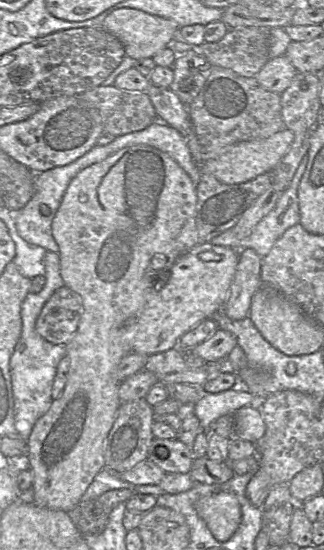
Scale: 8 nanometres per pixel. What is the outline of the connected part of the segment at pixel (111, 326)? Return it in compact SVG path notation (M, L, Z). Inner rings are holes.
M132 145L125 147L116 153L113 153L112 155L108 156L104 160L92 164L85 169L81 170L70 182L68 188L66 189L64 196L62 198L61 204L58 208L58 211L56 212L56 215L53 219L52 222L52 235L55 240L55 242L59 246L59 257L60 257L60 273L61 277L64 281L64 284L79 294L82 299L82 304L83 304L83 314L81 316L78 328L74 336L71 338L71 340L66 344L66 355L70 359L70 367L67 375L67 383L65 385L65 388L62 392L62 394L55 400L53 400L49 410L41 417L38 419L38 421L35 423L31 434L27 440L27 446L28 446L28 455L27 455L27 465L32 469L34 480L33 480L33 491L34 491L34 503L40 507L45 507L48 509L54 509L54 510L62 510L65 512L69 512L73 510L81 501L81 497L83 494L86 492L87 488L93 481L94 477L105 467L105 445L106 445L106 440L107 436L113 426L113 423L117 417L117 412L121 406L121 401L118 396L118 390L120 383L117 380L117 366L120 363L121 359L127 355L128 353L134 353L134 352L126 352L122 348L122 339L121 339L121 334L120 334L120 327L122 323L129 319L129 318L134 318L138 315L138 313L142 310L144 307L146 301L147 301L147 295L148 293L152 293L153 289L154 290L160 290L168 281L170 277L170 269L174 265L174 263L185 253L193 249L196 245L198 245L198 233L197 233L197 227L196 227L196 204L197 204L197 185L193 183L191 178L188 176L188 174L166 153L158 150L157 148L151 147L149 145Z

